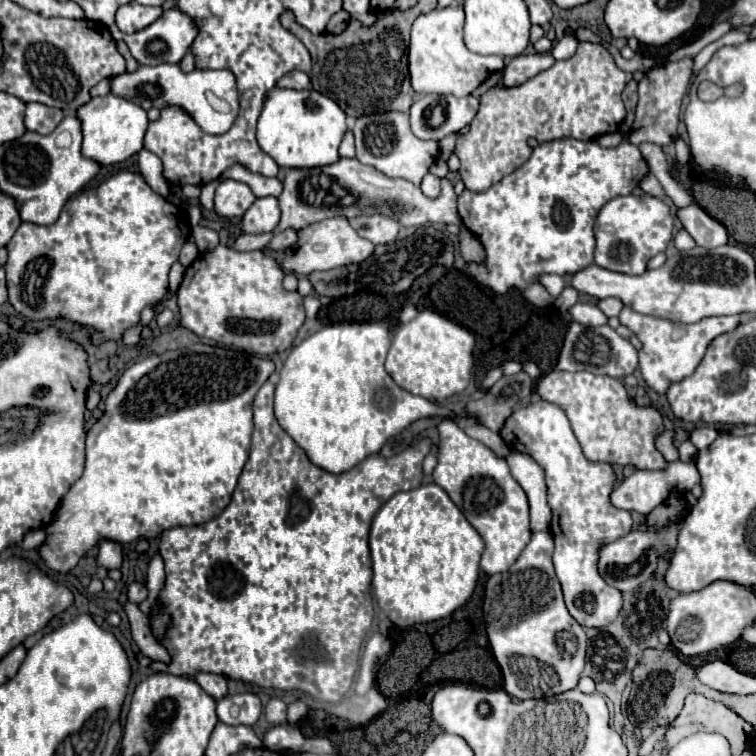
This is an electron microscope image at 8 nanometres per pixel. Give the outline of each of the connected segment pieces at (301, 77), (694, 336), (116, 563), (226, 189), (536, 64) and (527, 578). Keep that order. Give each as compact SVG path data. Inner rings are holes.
M290 72L284 78L278 80L278 88L294 88L294 90L306 90L310 88L310 78L304 72Z
M624 306L624 310L620 312L618 318L642 342L642 350L638 352L640 354L640 372L642 372L644 382L658 394L664 394L672 382L690 376L696 370L696 366L700 364L708 344L716 336L730 332L740 324L740 316L710 316L696 324L682 324L682 322L672 324L668 320L638 314L638 312L630 310L628 306Z
M102 540L96 564L102 568L120 568L122 566L122 546L112 540Z
M224 180L216 188L214 212L220 218L240 218L254 200L256 196L246 184L236 180Z
M532 54L532 56L516 56L510 60L510 64L504 68L504 86L518 86L524 84L528 78L536 76L538 72L550 68L554 64L554 58L550 54Z
M548 530L534 532L532 540L526 544L518 560L506 572L490 576L486 582L484 620L486 620L488 640L490 640L494 658L502 668L504 690L518 700L550 698L550 696L574 690L584 670L588 640L586 640L584 628L566 610L562 590L552 564L552 552L554 552L554 538L550 536L550 532Z

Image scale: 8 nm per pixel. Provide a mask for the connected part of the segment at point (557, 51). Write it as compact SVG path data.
M564 36L564 38L552 48L550 54L552 54L556 60L566 60L566 58L572 56L574 48L576 48L576 40L574 40L572 36Z

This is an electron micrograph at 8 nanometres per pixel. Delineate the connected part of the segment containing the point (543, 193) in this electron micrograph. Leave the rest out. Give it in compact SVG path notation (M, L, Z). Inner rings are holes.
M562 138L554 142L542 142L534 148L534 154L512 174L490 186L486 192L464 190L458 196L458 214L462 224L480 240L486 260L482 264L468 266L470 276L480 284L486 284L498 294L506 294L512 288L528 288L538 282L542 274L572 274L592 264L594 254L594 220L600 208L616 198L630 194L640 178L648 172L648 166L634 144L620 144L618 148L600 148L594 140Z

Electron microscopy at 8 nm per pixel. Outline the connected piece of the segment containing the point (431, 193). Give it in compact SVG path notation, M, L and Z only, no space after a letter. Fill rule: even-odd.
M426 174L424 180L422 180L422 184L420 184L420 188L422 188L424 196L438 198L440 196L440 178L434 176L434 174Z

